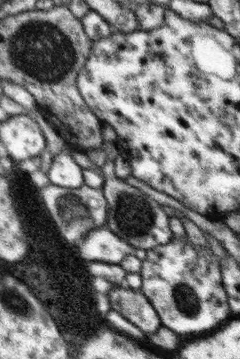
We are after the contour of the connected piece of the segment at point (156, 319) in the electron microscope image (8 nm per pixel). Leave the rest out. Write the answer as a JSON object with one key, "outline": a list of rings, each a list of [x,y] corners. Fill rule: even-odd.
{"outline":[[[115,285],[110,292],[112,310],[120,312],[142,332],[156,332],[163,324],[152,303],[141,290],[126,290],[126,288],[129,287]]]}

